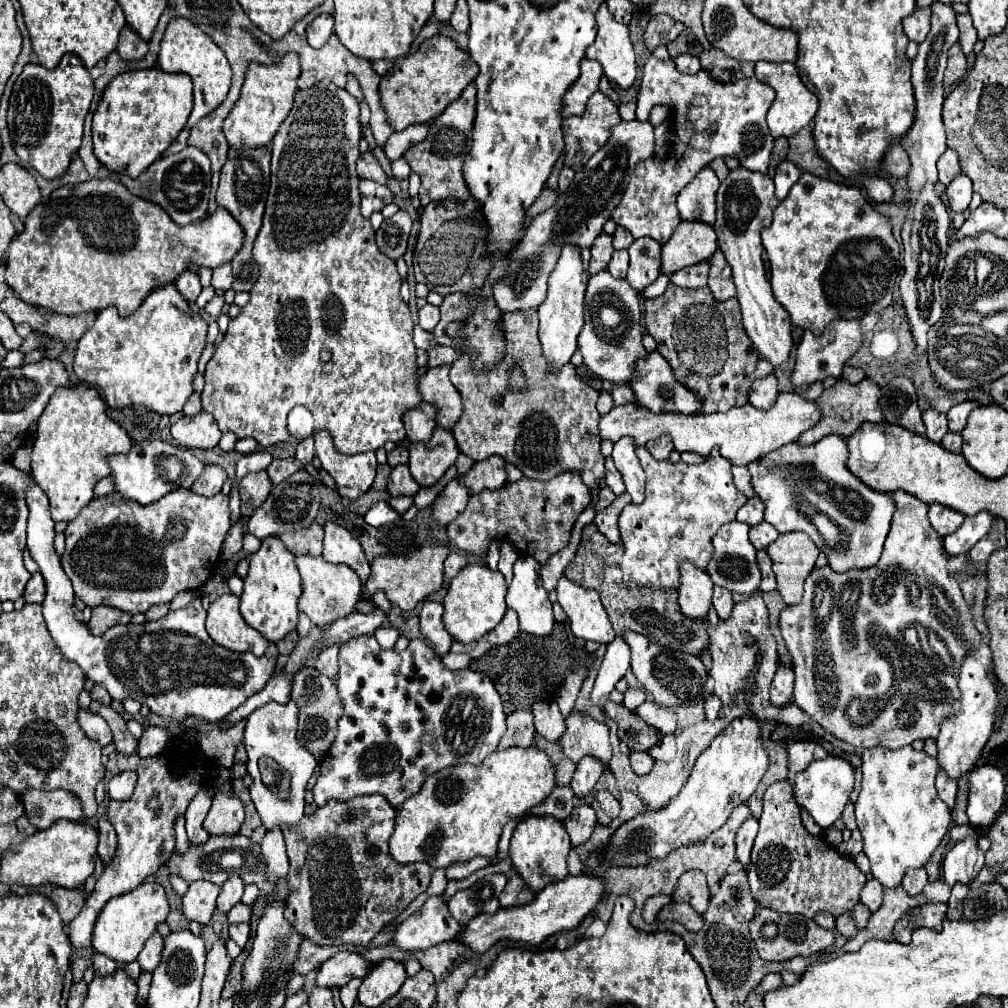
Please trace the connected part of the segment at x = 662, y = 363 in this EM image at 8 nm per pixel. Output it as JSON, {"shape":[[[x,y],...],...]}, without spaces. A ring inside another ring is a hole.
{"shape":[[[649,353],[647,359],[643,359],[641,363],[637,363],[637,379],[633,381],[631,389],[635,391],[635,399],[647,407],[653,413],[683,413],[683,415],[697,415],[701,409],[701,397],[697,397],[697,393],[689,391],[685,385],[681,385],[669,363],[657,353]]]}

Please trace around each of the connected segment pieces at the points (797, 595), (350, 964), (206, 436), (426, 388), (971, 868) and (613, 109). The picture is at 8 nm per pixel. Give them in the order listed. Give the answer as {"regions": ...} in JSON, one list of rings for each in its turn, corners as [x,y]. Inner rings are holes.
{"regions":[[[[799,531],[785,533],[767,547],[767,555],[773,561],[773,573],[781,599],[787,605],[801,603],[803,583],[819,557],[813,541]]],[[[339,951],[335,957],[325,961],[317,971],[317,985],[321,987],[343,987],[353,977],[365,977],[371,969],[371,963],[365,961],[359,953]]],[[[201,411],[193,417],[181,417],[171,425],[171,435],[179,445],[185,447],[199,447],[199,449],[211,449],[219,443],[221,431],[213,419],[213,415]]],[[[439,365],[419,377],[421,397],[437,407],[437,423],[446,429],[452,429],[463,413],[463,401],[449,381],[449,369],[449,365]]],[[[965,837],[955,843],[955,847],[943,859],[943,877],[953,887],[953,883],[971,883],[985,863],[985,853],[977,847],[977,839]]],[[[597,91],[583,115],[567,119],[565,131],[565,165],[581,171],[589,155],[603,147],[611,135],[611,127],[621,123],[617,105]]]]}

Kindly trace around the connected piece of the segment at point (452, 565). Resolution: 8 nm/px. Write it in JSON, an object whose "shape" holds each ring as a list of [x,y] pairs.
{"shape":[[[451,553],[451,555],[445,559],[445,579],[447,579],[447,583],[449,583],[467,563],[469,563],[467,555],[463,555],[463,553]]]}

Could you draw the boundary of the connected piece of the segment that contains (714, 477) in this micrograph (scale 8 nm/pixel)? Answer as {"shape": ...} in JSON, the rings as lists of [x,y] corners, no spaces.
{"shape":[[[645,445],[637,447],[637,457],[647,477],[647,493],[641,505],[629,503],[619,515],[619,531],[625,545],[621,559],[623,579],[627,585],[677,587],[679,563],[691,561],[705,569],[713,553],[713,531],[733,521],[737,509],[747,503],[747,497],[735,489],[731,463],[717,449],[711,451],[705,463],[697,465],[657,461]]]}

